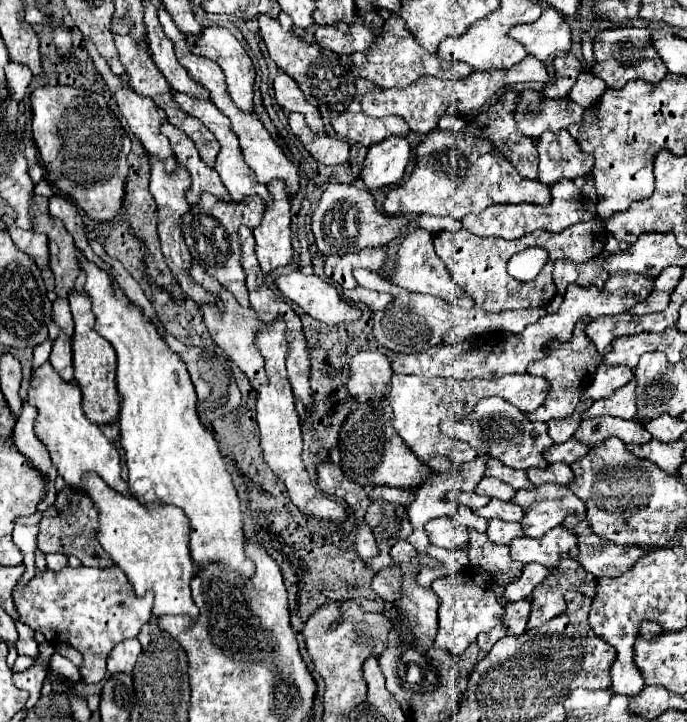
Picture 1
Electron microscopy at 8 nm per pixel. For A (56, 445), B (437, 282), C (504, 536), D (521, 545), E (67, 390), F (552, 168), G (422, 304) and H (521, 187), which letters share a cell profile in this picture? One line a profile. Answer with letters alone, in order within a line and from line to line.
A E
B
C
D
F
G
H

